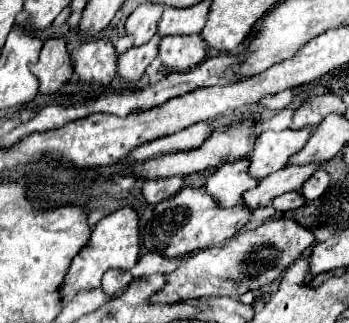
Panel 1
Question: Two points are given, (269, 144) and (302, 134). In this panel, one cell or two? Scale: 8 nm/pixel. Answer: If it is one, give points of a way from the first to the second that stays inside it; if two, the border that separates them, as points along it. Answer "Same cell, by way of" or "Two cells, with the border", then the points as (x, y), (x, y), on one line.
Same cell, by way of (285, 137)

